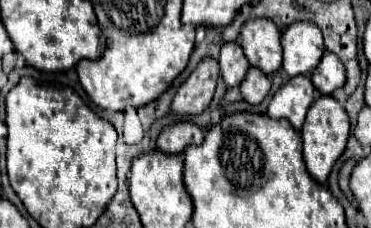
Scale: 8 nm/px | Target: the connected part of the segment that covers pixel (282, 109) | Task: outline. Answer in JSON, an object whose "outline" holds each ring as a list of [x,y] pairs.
{"outline":[[[293,76],[287,84],[283,84],[269,102],[267,114],[275,120],[289,120],[295,130],[301,130],[305,122],[305,114],[315,100],[315,88],[309,76]]]}

